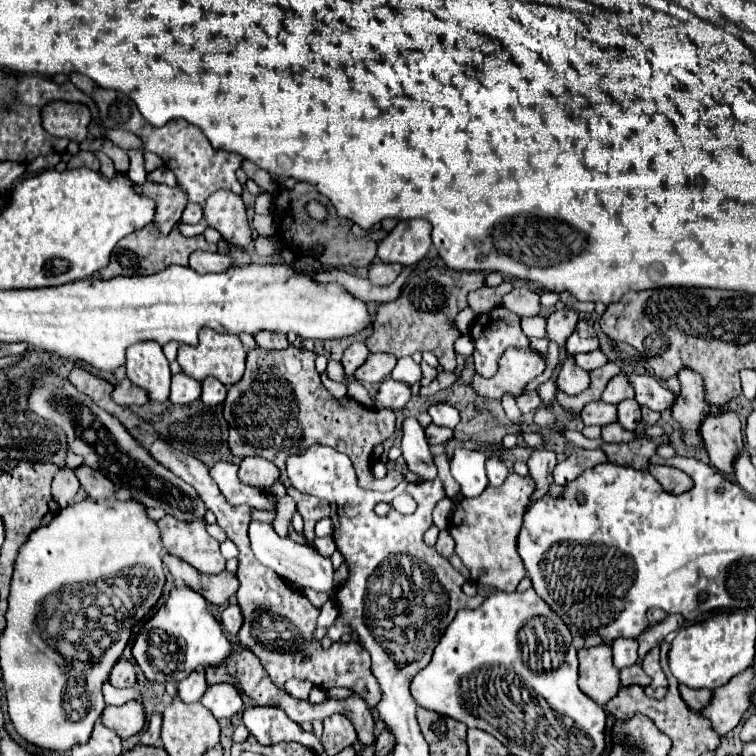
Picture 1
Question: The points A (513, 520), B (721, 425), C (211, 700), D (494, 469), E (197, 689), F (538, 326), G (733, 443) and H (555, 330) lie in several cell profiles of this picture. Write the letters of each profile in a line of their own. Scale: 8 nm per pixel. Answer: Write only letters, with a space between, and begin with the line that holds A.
A
B G
C
D
E
F
H

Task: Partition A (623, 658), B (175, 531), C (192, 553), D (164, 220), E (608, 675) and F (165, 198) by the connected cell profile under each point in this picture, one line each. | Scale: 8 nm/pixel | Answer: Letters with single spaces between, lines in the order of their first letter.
A
B C
D F
E

